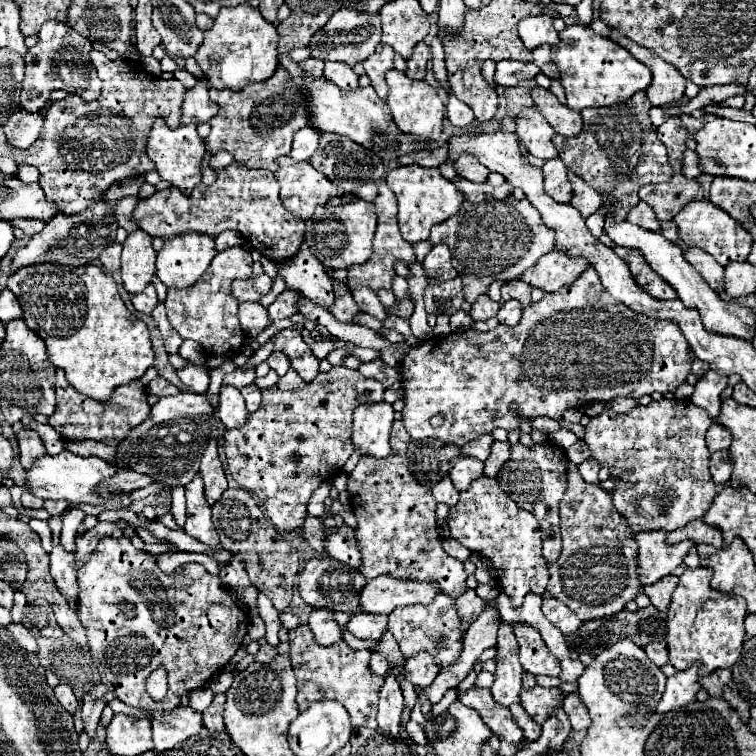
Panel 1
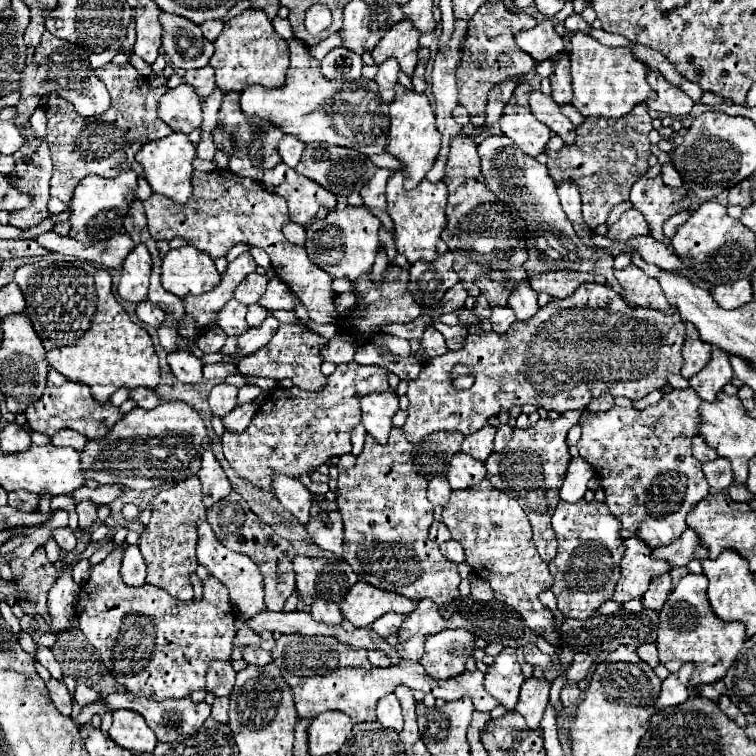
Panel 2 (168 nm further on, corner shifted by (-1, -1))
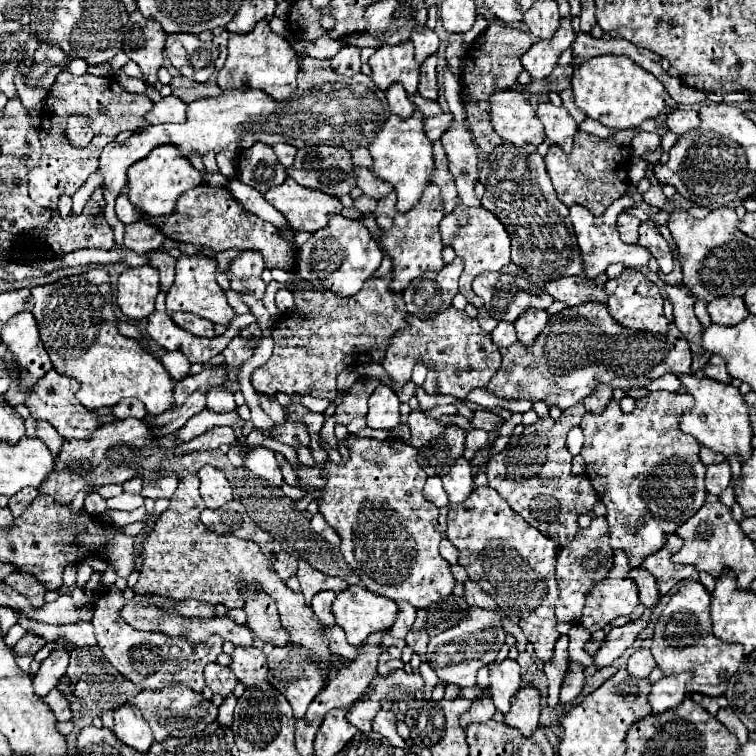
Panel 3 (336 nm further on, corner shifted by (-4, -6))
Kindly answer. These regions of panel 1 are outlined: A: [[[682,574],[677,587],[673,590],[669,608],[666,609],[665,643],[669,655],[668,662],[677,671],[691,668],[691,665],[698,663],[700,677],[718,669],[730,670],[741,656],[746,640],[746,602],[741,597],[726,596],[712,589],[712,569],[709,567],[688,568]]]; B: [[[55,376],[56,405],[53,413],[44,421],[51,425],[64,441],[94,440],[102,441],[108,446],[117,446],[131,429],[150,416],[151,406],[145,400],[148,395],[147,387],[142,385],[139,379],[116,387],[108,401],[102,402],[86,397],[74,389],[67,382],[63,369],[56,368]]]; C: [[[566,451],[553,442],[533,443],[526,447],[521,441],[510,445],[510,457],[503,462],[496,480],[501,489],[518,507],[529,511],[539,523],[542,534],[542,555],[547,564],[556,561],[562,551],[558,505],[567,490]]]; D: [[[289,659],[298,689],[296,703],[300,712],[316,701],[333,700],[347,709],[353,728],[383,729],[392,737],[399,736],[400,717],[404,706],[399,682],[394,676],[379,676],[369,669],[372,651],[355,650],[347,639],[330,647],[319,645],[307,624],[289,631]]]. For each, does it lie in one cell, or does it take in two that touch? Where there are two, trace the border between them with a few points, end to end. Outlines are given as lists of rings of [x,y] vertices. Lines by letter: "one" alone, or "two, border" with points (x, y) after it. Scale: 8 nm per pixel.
A: one
B: one
C: one
D: two, border (385, 677), (378, 693), (375, 710), (375, 721), (378, 727)

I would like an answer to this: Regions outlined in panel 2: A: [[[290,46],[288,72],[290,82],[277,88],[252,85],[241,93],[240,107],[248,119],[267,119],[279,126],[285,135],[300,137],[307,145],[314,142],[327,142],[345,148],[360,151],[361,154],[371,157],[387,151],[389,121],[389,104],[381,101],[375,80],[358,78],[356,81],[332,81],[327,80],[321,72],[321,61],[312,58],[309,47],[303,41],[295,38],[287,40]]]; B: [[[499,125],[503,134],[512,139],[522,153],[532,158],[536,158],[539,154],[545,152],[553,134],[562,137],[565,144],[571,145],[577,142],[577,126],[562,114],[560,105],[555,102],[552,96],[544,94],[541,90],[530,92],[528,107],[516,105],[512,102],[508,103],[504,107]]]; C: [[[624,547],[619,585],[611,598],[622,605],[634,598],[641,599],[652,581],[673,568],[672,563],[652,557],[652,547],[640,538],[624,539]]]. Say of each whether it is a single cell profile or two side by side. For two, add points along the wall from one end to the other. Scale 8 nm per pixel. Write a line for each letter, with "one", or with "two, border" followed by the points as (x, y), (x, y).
A: one
B: two, border (529, 106), (529, 110), (553, 133)
C: one

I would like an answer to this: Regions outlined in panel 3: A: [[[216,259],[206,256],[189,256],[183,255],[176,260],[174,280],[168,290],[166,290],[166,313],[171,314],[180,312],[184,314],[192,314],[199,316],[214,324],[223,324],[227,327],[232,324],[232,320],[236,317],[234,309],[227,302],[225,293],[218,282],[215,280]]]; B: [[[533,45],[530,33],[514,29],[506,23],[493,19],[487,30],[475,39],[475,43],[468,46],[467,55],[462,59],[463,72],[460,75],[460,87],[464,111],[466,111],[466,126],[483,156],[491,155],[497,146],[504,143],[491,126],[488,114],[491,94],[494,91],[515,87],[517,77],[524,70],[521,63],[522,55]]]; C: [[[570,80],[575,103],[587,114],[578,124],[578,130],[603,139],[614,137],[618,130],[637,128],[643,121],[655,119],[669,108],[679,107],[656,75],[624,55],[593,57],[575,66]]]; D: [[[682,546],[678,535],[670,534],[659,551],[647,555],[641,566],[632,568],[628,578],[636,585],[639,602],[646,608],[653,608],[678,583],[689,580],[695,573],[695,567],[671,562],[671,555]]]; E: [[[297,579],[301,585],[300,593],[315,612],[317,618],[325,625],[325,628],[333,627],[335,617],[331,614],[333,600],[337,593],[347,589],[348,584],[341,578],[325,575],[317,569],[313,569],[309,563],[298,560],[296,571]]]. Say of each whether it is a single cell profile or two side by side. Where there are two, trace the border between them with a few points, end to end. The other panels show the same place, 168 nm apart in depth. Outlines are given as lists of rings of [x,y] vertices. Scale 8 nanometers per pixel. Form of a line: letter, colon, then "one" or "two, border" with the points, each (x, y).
A: one
B: one
C: two, border (587, 117), (589, 116), (617, 130)
D: two, border (639, 566), (644, 568), (654, 578), (655, 586), (660, 596)
E: two, border (335, 594), (330, 589), (319, 590), (310, 600), (310, 604)

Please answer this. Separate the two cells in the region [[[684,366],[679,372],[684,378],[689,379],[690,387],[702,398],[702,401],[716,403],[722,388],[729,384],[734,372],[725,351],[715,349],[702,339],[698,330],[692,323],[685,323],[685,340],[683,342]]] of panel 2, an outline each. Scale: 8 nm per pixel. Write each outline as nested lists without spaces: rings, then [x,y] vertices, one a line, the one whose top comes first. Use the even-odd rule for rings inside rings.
[[[685,323],[684,366],[679,373],[686,379],[692,378],[711,360],[713,349],[713,346],[700,339],[699,332],[692,323]]]
[[[713,349],[708,364],[689,378],[690,387],[702,398],[702,401],[716,403],[722,388],[729,384],[734,372],[725,351]]]

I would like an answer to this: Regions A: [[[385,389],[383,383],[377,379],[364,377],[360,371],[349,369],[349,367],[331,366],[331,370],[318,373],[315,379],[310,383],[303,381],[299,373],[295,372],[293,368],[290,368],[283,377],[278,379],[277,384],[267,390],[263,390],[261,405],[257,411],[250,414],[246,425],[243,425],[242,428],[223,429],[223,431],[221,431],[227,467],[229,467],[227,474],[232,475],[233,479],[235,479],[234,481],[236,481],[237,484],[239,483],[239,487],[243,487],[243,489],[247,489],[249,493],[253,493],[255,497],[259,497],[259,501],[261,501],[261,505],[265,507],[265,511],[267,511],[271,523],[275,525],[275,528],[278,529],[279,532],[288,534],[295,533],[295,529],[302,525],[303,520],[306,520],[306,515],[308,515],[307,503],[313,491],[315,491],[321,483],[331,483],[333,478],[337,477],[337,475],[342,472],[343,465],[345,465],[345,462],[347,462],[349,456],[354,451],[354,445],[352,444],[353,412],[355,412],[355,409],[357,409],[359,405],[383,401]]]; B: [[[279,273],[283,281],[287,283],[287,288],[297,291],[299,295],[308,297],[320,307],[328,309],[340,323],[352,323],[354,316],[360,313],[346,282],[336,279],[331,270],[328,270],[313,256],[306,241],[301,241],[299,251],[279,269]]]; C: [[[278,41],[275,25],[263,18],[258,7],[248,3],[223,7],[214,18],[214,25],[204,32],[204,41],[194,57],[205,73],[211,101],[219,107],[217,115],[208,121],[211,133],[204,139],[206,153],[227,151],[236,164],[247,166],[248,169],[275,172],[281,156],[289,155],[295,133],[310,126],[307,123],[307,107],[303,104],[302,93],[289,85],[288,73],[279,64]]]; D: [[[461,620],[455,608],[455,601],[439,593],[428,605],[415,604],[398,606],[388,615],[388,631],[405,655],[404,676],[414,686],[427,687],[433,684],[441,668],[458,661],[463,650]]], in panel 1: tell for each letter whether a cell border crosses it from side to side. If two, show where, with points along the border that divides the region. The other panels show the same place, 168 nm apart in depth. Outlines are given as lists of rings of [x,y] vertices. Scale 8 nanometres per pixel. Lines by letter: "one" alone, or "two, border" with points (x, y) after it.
A: one
B: two, border (328, 270), (327, 274), (331, 282), (334, 298), (328, 308)
C: two, border (279, 65), (272, 75), (265, 80), (247, 83), (239, 90), (210, 88)
D: two, border (407, 658), (420, 651), (427, 651), (435, 657), (441, 667)

